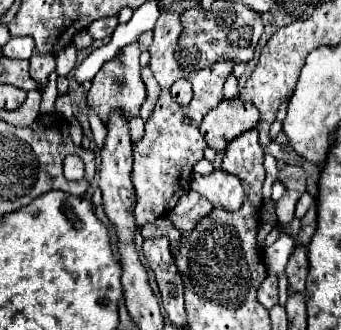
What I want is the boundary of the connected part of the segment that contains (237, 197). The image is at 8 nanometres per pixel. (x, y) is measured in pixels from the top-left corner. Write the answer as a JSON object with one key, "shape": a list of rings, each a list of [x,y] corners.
{"shape":[[[215,169],[211,175],[195,173],[191,177],[191,189],[209,199],[213,207],[225,207],[227,211],[239,211],[243,205],[243,187],[235,175]]]}

